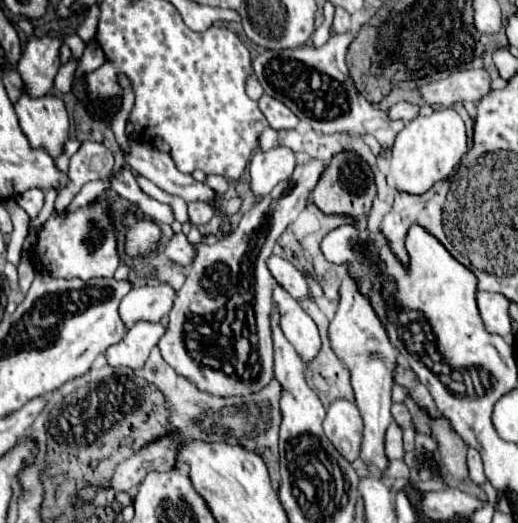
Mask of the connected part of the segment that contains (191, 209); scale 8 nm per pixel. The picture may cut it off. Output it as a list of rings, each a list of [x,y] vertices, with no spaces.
[[[190,202],[188,204],[188,216],[190,216],[190,222],[202,226],[202,224],[208,224],[212,220],[214,210],[206,202]]]

